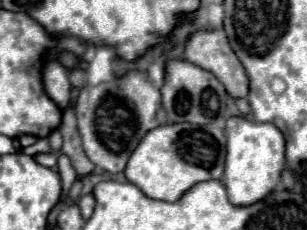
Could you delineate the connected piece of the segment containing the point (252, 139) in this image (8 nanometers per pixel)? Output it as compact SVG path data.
M230 117L226 121L226 169L222 183L234 205L252 205L274 191L284 169L284 135L272 123L254 123L248 117Z

